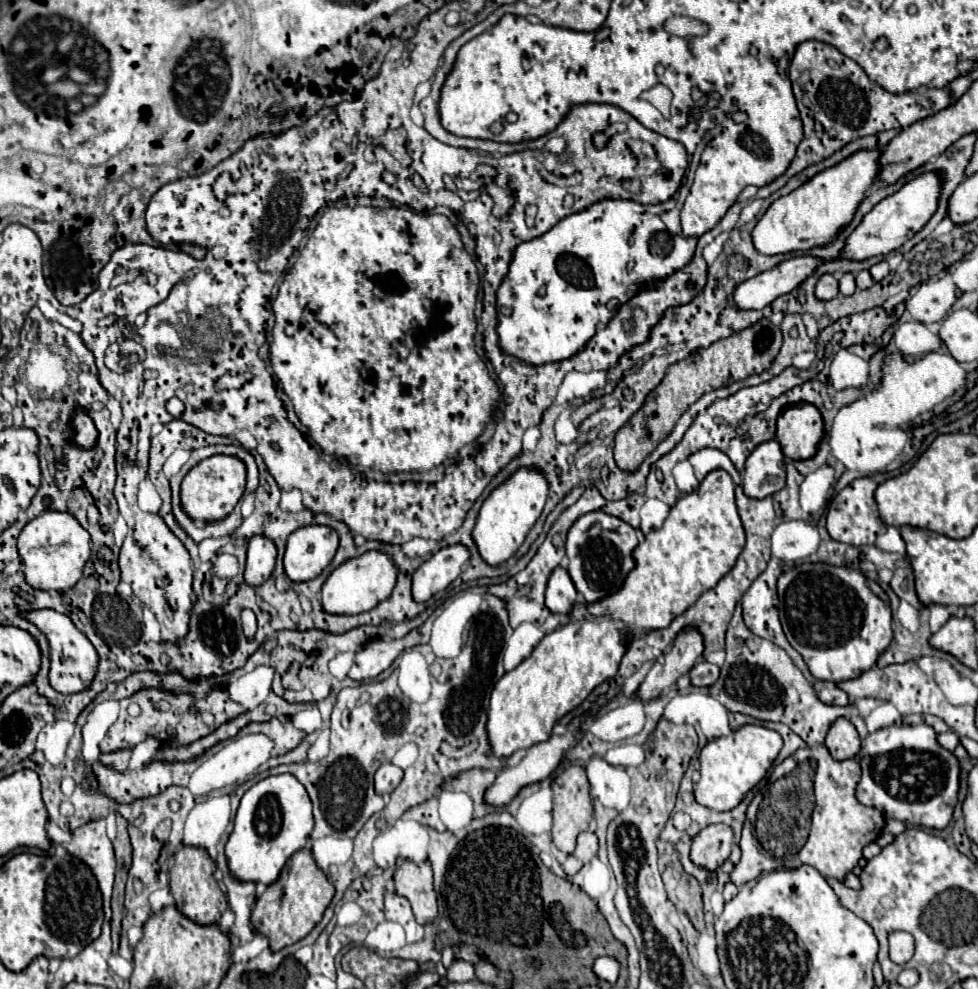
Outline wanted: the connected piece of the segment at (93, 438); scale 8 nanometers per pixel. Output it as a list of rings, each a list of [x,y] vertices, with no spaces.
[[[74,409],[74,417],[70,419],[70,429],[72,429],[72,445],[78,445],[82,449],[92,449],[98,443],[98,429],[92,421],[92,417],[82,409]]]

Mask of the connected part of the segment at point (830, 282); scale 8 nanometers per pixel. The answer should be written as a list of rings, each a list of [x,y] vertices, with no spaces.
[[[822,275],[816,283],[816,297],[820,301],[830,301],[838,295],[838,281],[832,275]]]

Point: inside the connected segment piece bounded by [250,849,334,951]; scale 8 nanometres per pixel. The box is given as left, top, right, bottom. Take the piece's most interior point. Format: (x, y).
(289, 909)

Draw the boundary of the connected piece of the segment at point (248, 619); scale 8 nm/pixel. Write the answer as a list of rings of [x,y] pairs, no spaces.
[[[250,609],[242,611],[242,627],[244,627],[246,639],[252,641],[252,637],[256,635],[256,615]]]

